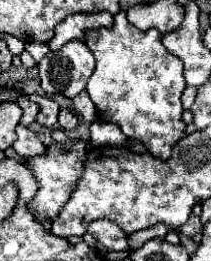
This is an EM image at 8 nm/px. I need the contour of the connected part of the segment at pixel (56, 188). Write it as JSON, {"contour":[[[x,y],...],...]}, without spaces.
{"contour":[[[74,140],[74,146],[64,146],[64,144],[54,144],[50,146],[50,152],[44,156],[36,156],[26,160],[26,168],[34,172],[34,176],[40,182],[38,194],[34,198],[34,202],[30,204],[32,212],[36,214],[36,218],[40,222],[54,220],[54,216],[62,210],[62,206],[66,204],[66,200],[70,198],[70,192],[74,188],[74,182],[78,182],[78,178],[82,176],[82,168],[84,168],[84,160],[88,154],[88,142],[84,140]]]}

